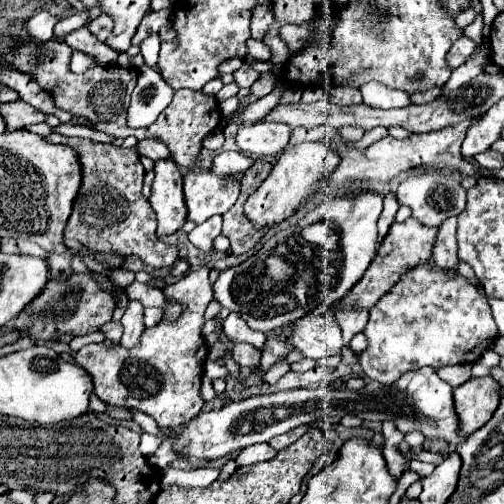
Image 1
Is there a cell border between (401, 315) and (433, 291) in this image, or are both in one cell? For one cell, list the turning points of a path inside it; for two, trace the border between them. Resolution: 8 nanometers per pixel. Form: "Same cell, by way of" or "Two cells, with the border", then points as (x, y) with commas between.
Same cell, by way of (416, 303)

